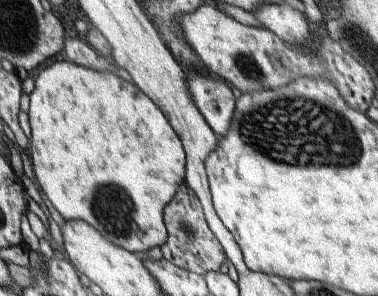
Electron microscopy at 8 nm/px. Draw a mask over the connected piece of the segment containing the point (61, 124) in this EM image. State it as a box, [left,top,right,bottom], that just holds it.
[27,60,186,255]

